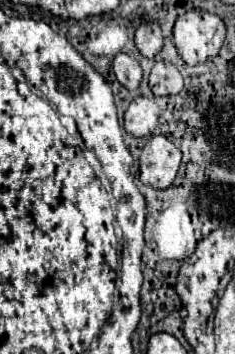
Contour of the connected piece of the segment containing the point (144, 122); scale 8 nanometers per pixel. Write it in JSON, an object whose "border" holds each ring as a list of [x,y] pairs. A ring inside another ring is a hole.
{"border":[[[139,96],[135,98],[125,112],[125,130],[133,136],[151,136],[157,128],[159,108],[155,100]]]}

